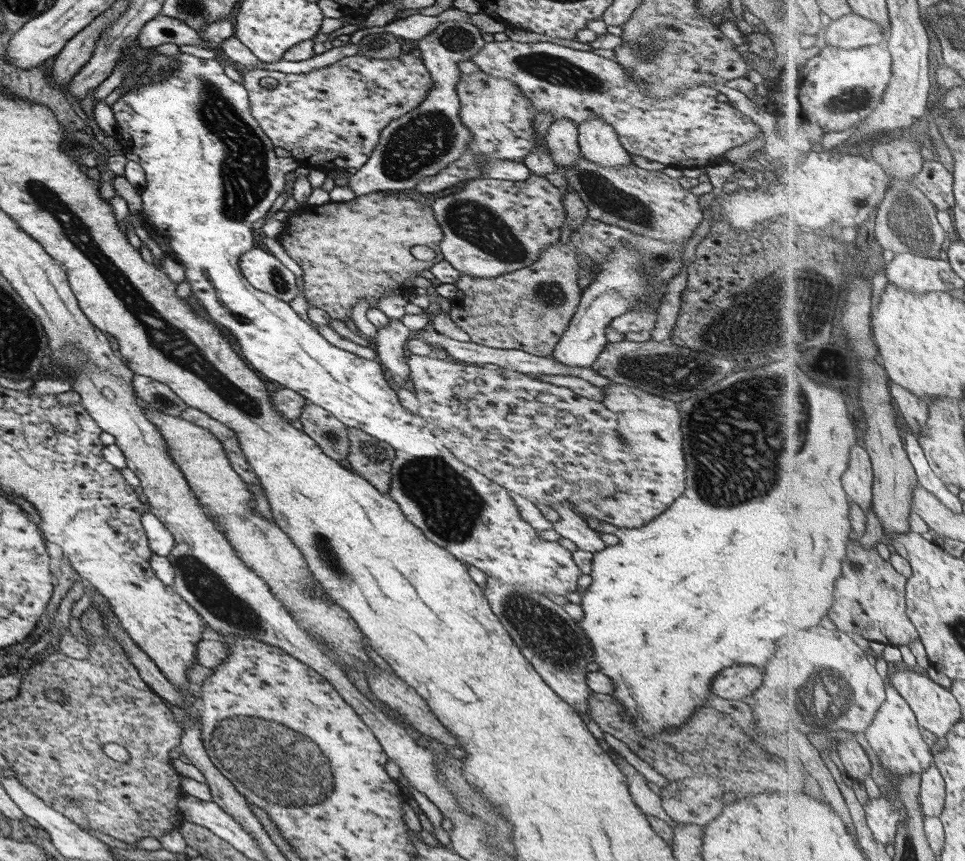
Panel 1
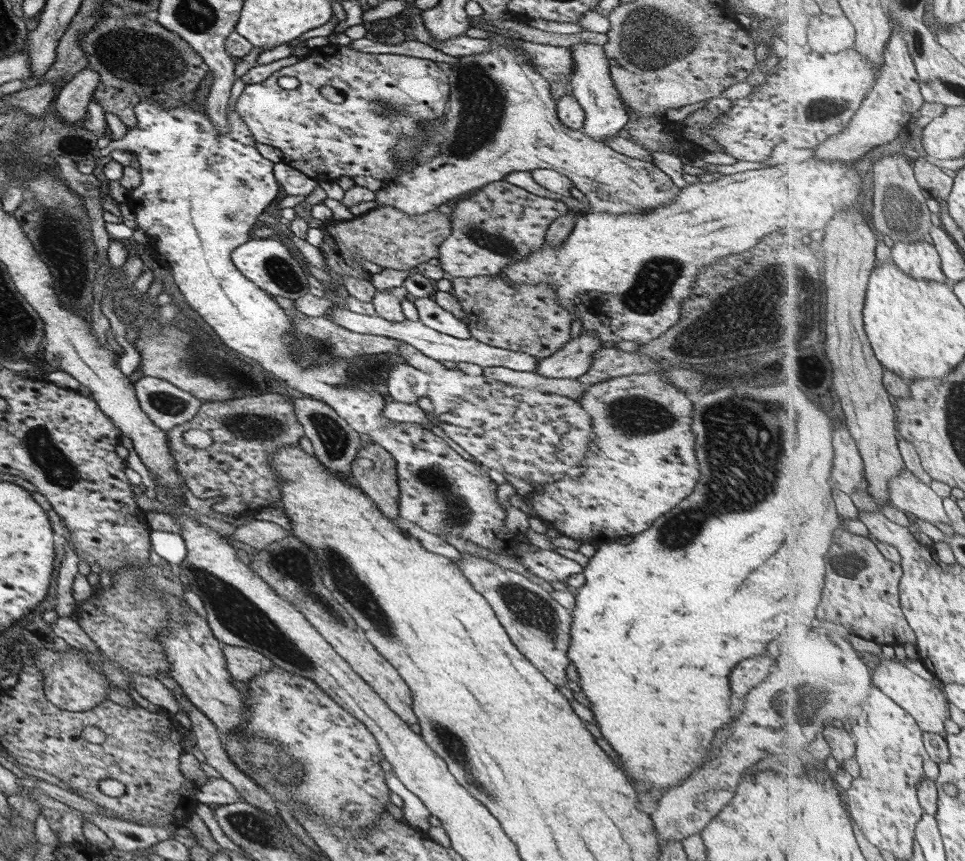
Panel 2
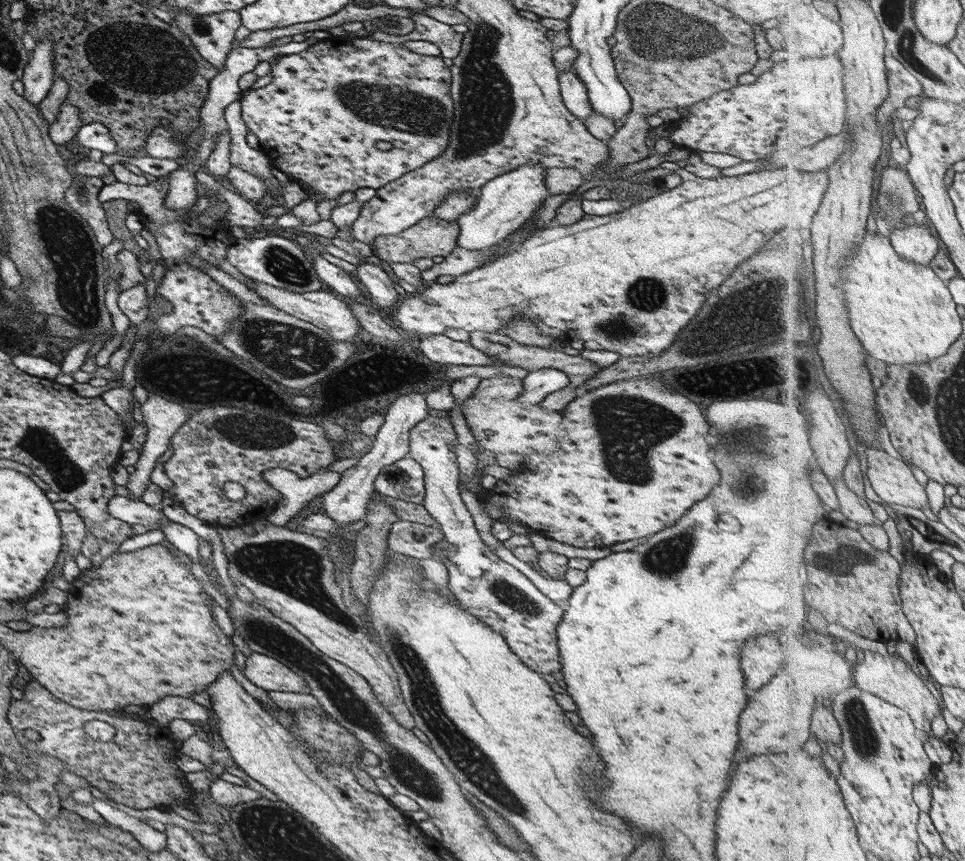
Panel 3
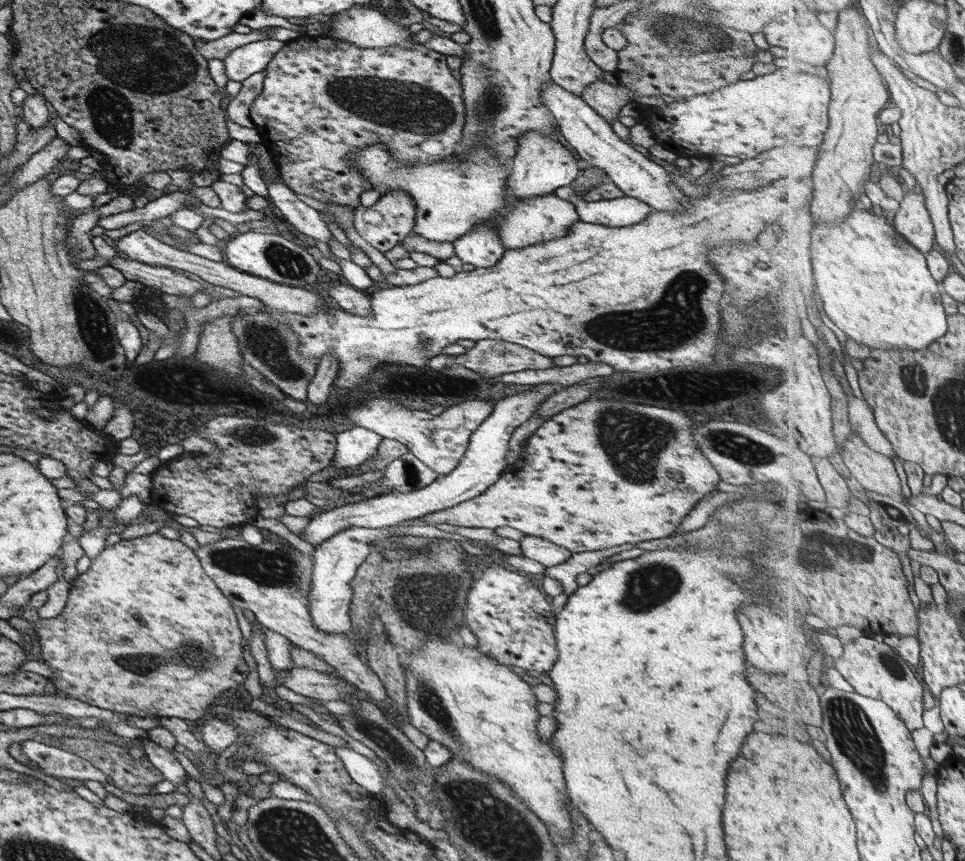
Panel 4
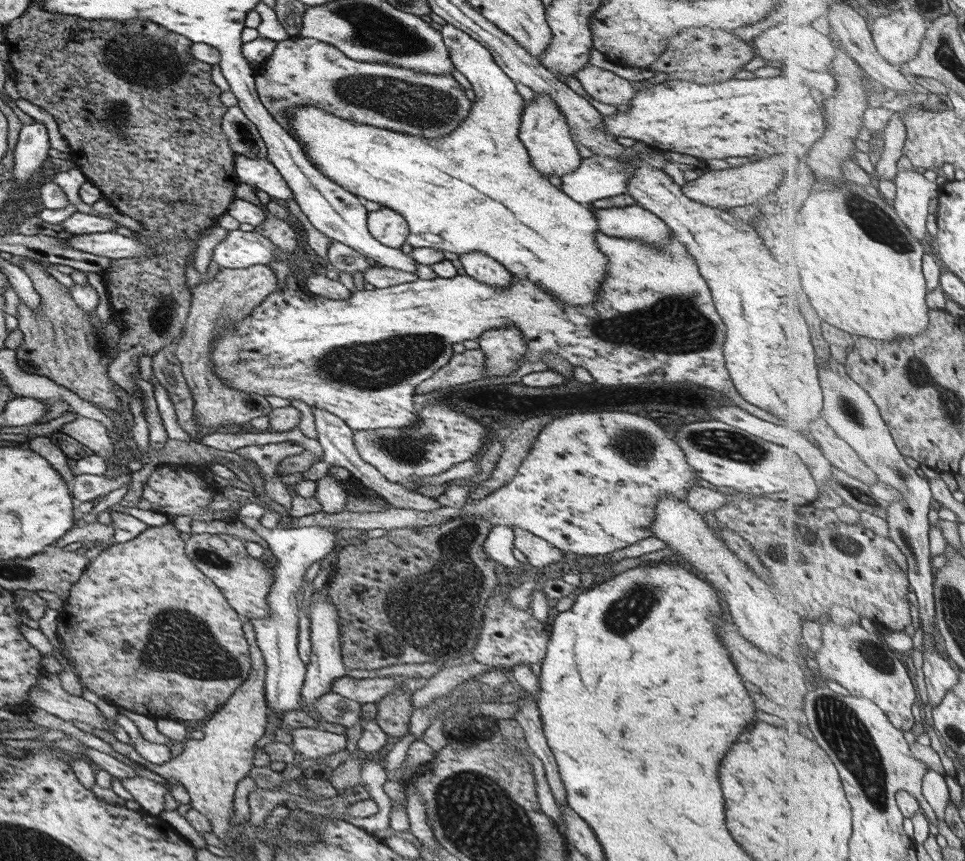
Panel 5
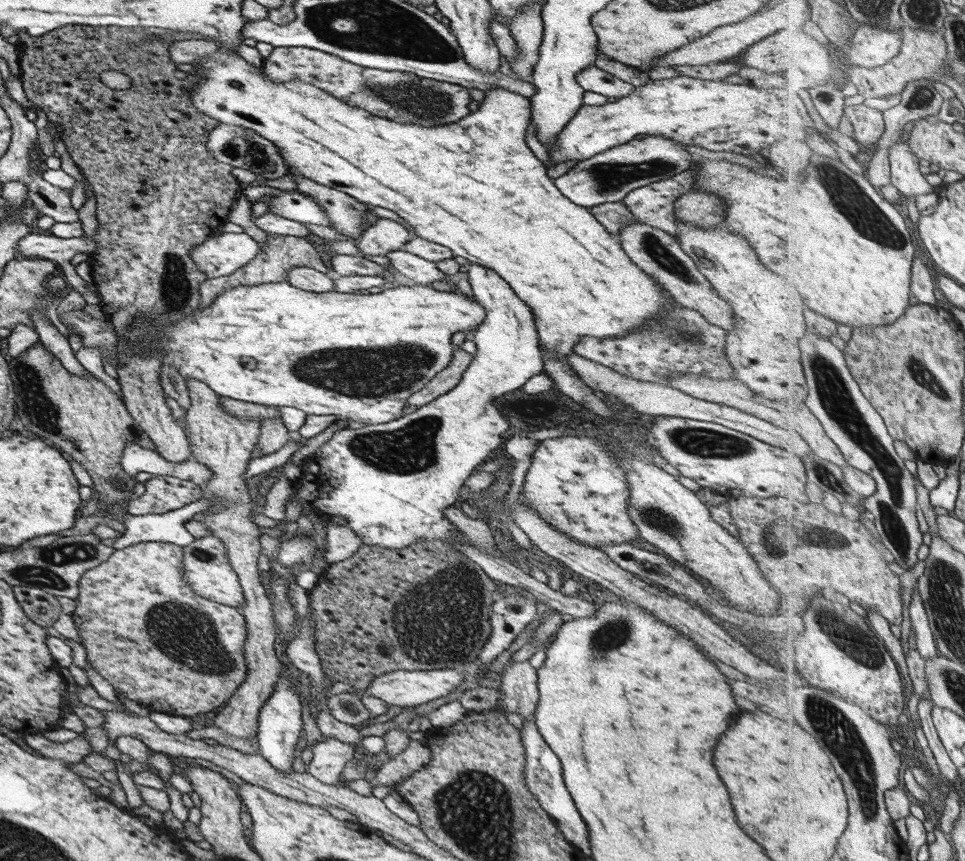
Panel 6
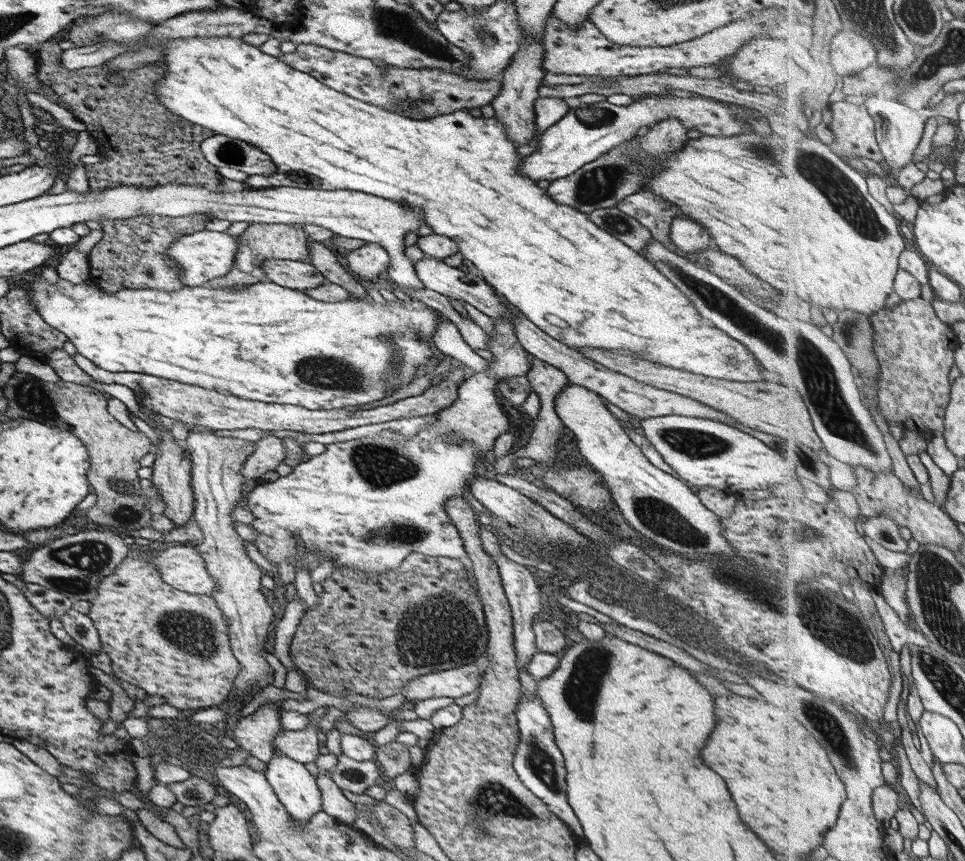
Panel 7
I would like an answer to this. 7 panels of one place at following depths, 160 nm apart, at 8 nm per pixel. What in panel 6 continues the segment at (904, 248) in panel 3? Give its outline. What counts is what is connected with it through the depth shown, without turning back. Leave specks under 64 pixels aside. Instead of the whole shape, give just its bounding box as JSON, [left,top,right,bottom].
[891,127,934,198]

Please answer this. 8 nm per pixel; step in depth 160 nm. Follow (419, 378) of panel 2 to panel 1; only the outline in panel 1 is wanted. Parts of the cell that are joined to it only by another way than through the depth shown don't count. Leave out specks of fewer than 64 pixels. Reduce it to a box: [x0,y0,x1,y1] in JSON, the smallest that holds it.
[372,319,410,388]

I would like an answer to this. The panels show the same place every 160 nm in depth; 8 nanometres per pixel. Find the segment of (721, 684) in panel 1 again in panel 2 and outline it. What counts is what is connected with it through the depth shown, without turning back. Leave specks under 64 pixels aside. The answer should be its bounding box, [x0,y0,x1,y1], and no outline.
[729,656,773,702]

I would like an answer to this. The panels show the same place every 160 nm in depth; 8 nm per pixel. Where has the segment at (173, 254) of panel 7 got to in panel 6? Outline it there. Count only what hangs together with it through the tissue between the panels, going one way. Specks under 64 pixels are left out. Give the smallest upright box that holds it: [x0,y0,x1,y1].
[189,232,257,278]

